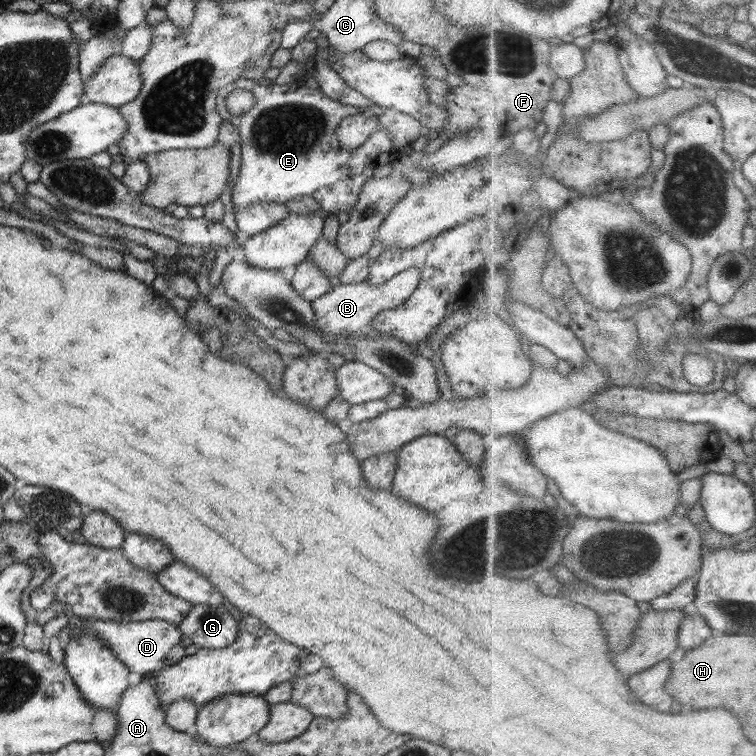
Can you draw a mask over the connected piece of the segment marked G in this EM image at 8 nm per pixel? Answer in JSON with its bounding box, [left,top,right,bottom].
[180,604,239,650]

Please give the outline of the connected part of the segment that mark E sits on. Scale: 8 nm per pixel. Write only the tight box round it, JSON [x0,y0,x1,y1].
[217,78,401,214]

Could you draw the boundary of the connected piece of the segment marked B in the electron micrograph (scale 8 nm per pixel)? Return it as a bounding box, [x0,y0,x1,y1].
[311,267,420,336]

